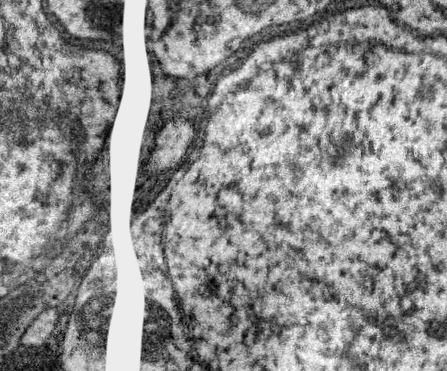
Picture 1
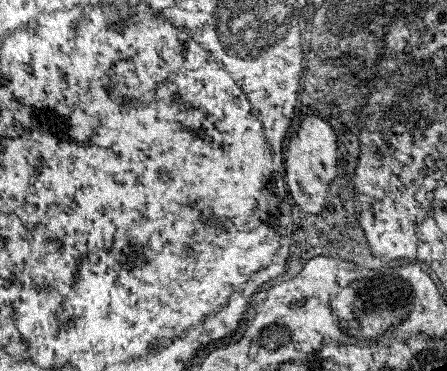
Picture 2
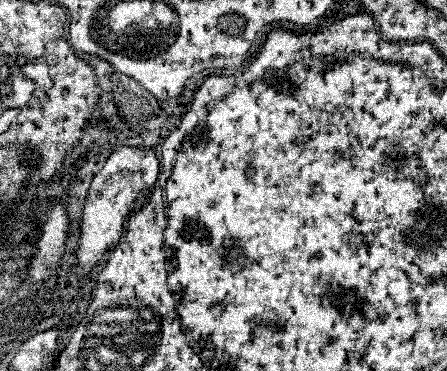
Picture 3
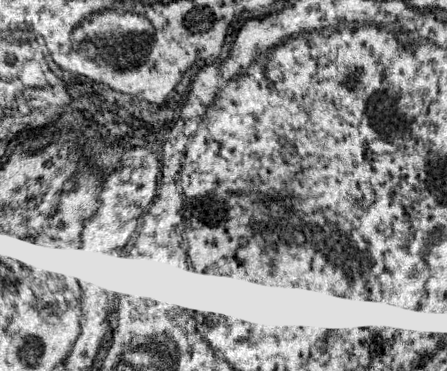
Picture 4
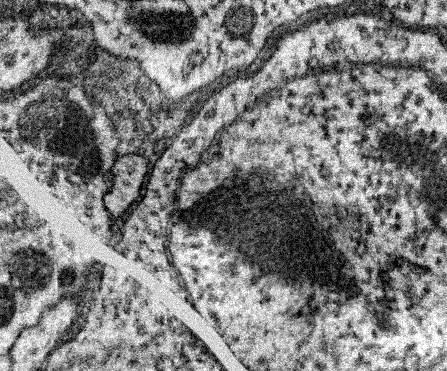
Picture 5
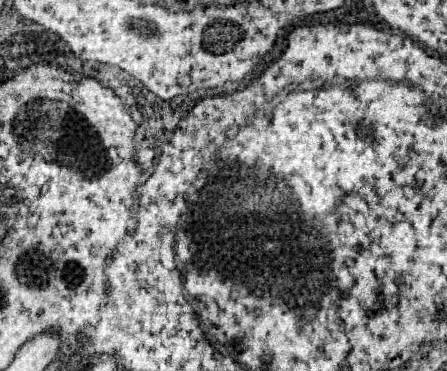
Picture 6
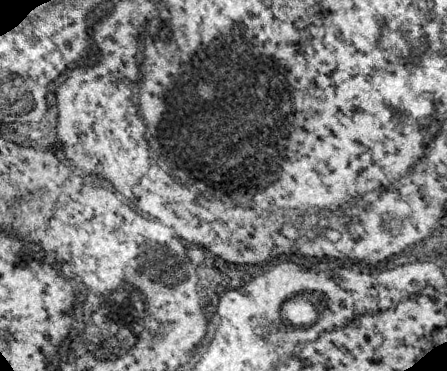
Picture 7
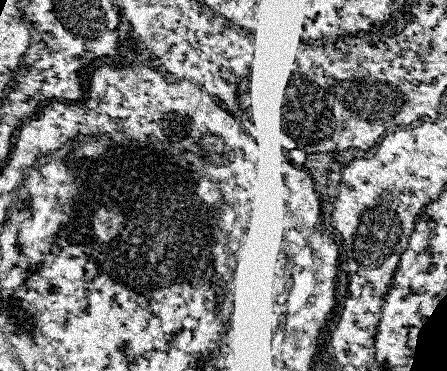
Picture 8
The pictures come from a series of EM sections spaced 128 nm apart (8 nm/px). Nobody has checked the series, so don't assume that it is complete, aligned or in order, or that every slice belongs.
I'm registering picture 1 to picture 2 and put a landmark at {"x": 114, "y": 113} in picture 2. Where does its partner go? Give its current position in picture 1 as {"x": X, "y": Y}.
{"x": 306, "y": 294}

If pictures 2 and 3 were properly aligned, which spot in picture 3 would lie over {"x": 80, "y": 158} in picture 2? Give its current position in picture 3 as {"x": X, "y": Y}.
{"x": 351, "y": 263}

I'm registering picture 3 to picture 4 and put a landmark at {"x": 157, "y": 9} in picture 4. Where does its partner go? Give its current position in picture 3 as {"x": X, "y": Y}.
{"x": 187, "y": 9}

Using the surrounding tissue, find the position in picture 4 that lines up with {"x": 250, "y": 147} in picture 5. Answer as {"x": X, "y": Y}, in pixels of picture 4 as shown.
{"x": 248, "y": 127}

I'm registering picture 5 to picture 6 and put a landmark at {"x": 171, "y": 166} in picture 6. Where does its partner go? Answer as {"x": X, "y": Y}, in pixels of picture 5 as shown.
{"x": 170, "y": 171}

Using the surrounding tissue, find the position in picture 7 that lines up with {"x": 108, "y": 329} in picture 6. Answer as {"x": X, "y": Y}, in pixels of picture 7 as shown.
{"x": 45, "y": 135}

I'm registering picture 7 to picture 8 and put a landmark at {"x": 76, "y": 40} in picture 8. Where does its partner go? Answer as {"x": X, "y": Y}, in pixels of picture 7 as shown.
{"x": 40, "y": 88}

